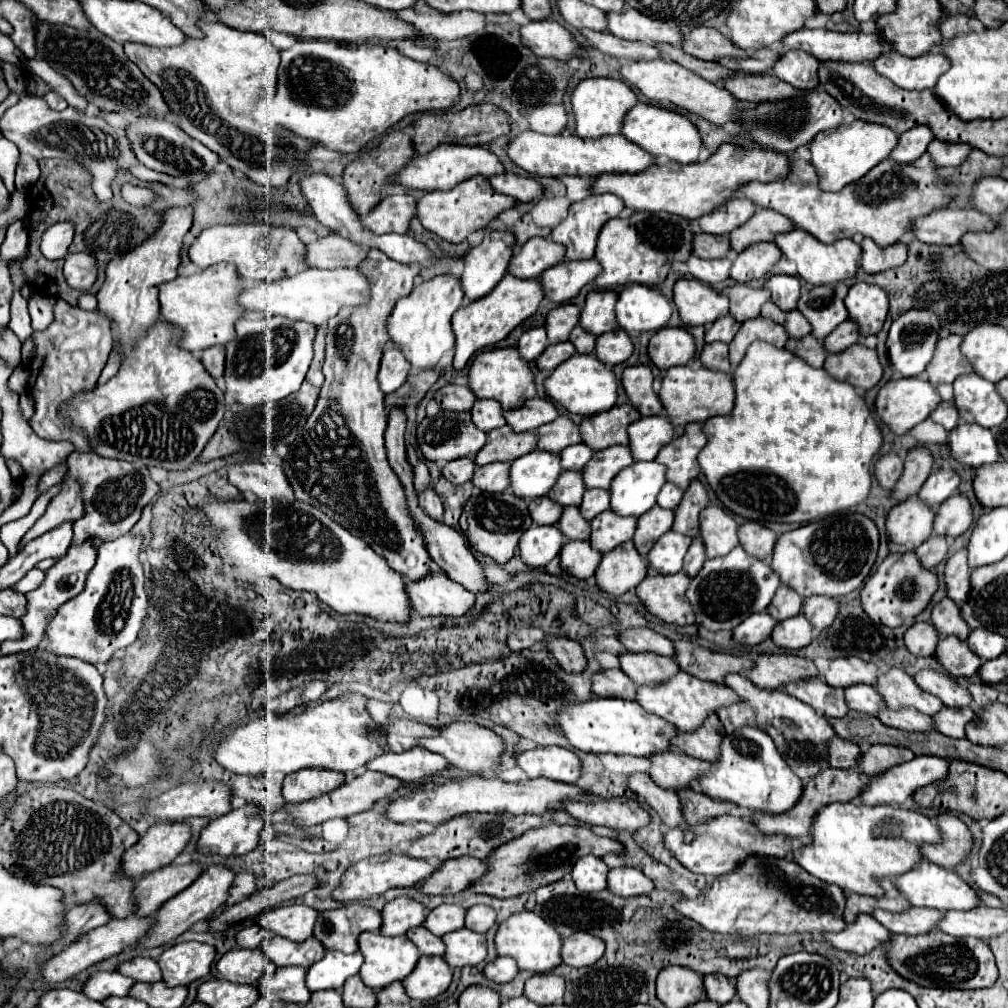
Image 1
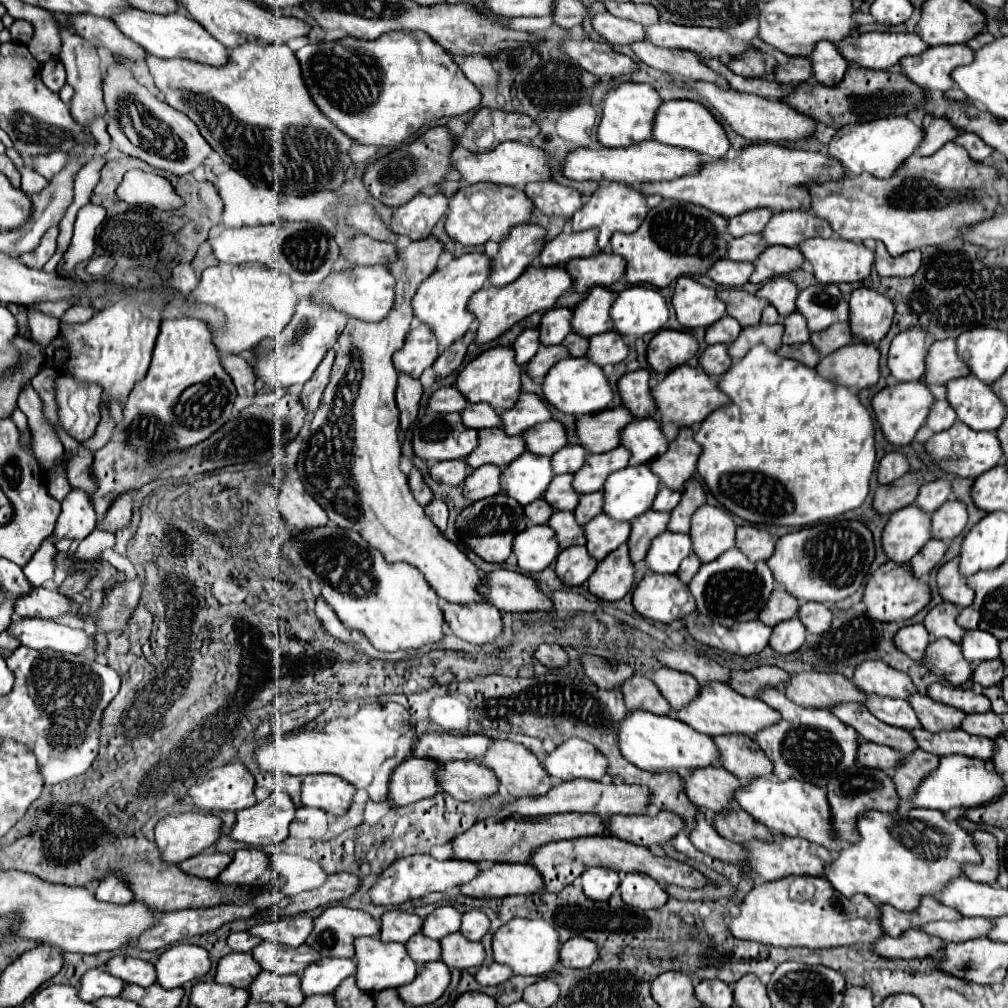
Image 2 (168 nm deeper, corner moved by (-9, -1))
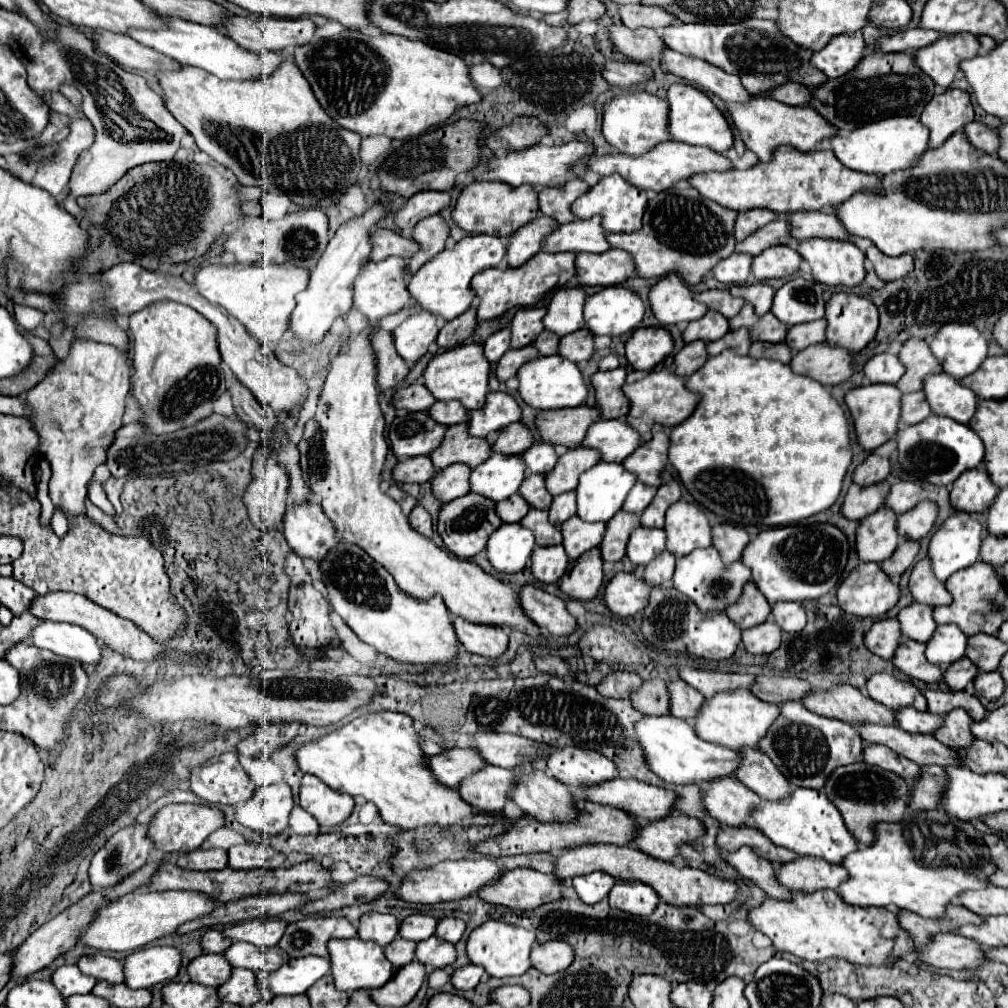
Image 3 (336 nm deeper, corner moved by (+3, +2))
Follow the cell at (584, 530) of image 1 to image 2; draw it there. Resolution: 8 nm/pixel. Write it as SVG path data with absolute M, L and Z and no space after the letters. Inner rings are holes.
M553 512L547 524L553 528L559 540L559 548L569 548L573 544L585 544L583 528L575 522L573 512Z

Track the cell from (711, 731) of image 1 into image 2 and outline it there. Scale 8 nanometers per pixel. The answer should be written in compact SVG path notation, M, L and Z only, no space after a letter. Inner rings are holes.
M717 736L715 738L721 754L721 766L735 774L741 780L753 778L771 778L773 776L773 762L765 756L765 752L755 744L749 736Z

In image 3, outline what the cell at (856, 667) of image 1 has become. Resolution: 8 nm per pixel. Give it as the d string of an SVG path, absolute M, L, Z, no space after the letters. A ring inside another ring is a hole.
M889 673L871 675L867 679L867 695L885 707L891 707L891 711L905 705L911 705L917 711L927 711L927 701L921 691L909 681L901 681Z

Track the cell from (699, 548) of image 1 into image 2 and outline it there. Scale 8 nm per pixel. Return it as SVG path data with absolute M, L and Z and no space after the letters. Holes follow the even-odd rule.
M691 552L691 554L681 562L681 566L679 566L679 570L677 570L675 574L677 574L677 578L679 578L681 582L687 584L687 582L695 576L695 572L699 570L699 566L701 566L701 564L699 564L699 558Z

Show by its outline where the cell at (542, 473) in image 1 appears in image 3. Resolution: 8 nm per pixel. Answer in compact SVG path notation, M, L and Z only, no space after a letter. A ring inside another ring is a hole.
M493 453L491 459L487 459L487 463L481 463L473 469L471 491L491 501L503 501L519 493L519 487L525 477L527 467L523 467L521 455Z

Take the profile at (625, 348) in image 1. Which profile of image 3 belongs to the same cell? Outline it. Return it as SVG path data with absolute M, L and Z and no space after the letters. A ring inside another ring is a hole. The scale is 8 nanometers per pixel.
M587 327L561 337L561 343L559 343L561 357L565 357L573 363L581 363L581 361L589 361L593 357L593 353L595 353L595 343L593 343L593 335L591 335L591 331L587 331Z

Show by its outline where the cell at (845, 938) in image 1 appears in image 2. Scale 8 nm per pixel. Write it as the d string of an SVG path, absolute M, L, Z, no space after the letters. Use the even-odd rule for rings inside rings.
M907 930L903 938L881 938L877 944L873 944L873 950L885 958L929 958L933 954L939 954L945 946L945 940L931 936L923 930Z

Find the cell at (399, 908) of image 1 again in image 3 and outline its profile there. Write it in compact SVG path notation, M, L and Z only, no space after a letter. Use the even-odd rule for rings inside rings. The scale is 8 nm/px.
M369 911L359 919L359 937L363 941L371 939L379 945L389 945L399 933L399 919L395 915L383 915L377 911Z

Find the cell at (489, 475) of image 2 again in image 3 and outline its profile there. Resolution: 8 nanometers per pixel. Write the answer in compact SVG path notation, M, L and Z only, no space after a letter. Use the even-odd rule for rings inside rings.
M451 465L441 469L431 481L435 497L439 497L443 503L449 503L457 497L467 495L471 491L471 483L469 483L471 471L473 471L471 467L463 467L463 465Z

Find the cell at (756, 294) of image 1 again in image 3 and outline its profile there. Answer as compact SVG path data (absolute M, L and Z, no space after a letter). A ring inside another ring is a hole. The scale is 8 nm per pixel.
M709 289L709 291L697 293L695 299L705 303L713 311L719 311L727 319L733 319L741 311L741 307L745 305L745 299L733 297L727 289Z

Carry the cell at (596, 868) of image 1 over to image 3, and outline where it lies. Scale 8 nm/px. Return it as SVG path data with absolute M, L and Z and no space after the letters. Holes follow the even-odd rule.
M603 871L573 877L573 887L577 889L577 895L583 903L601 901L611 891L613 883L615 883L615 879Z

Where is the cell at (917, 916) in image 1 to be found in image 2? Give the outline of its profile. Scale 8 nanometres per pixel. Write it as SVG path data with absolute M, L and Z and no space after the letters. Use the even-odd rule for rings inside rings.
M963 918L959 922L929 922L927 926L921 926L921 930L925 930L931 936L939 936L945 942L959 944L987 936L991 926L995 926L995 922L991 922L989 918Z

